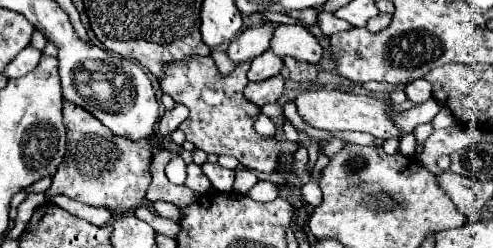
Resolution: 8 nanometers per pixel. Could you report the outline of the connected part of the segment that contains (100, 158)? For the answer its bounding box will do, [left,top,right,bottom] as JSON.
[45,100,151,216]

